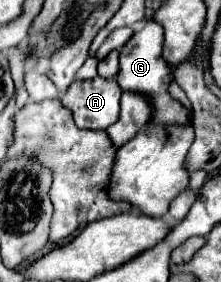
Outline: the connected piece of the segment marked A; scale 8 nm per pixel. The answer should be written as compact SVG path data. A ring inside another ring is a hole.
M94 77L88 81L74 81L62 97L74 113L74 123L80 129L106 129L118 119L120 95L114 79Z

